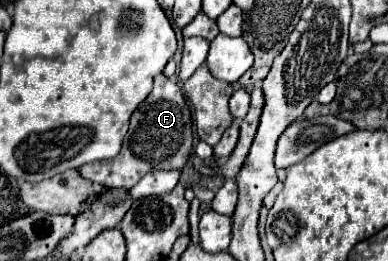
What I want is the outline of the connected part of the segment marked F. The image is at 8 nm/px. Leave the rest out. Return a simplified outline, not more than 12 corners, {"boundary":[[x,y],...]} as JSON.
{"boundary":[[158,73],[114,159],[78,173],[130,189],[150,169],[182,169],[192,117]]}

